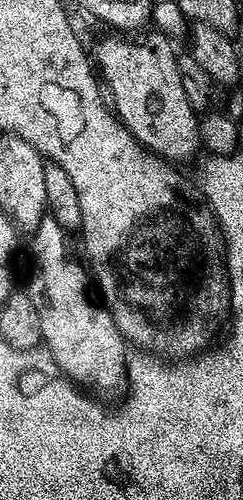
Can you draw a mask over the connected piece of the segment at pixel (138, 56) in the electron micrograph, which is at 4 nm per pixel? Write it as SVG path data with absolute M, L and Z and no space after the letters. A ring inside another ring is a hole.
M159 31L151 32L145 32L145 37L141 41L123 41L125 38L120 35L106 38L97 47L96 53L94 49L94 65L99 76L106 82L106 93L110 98L111 108L120 118L121 125L125 125L132 132L132 137L161 159L167 159L172 163L188 161L202 149L200 117L197 110L190 107L190 99L186 99L182 75L178 71L178 53L172 50L173 42Z

